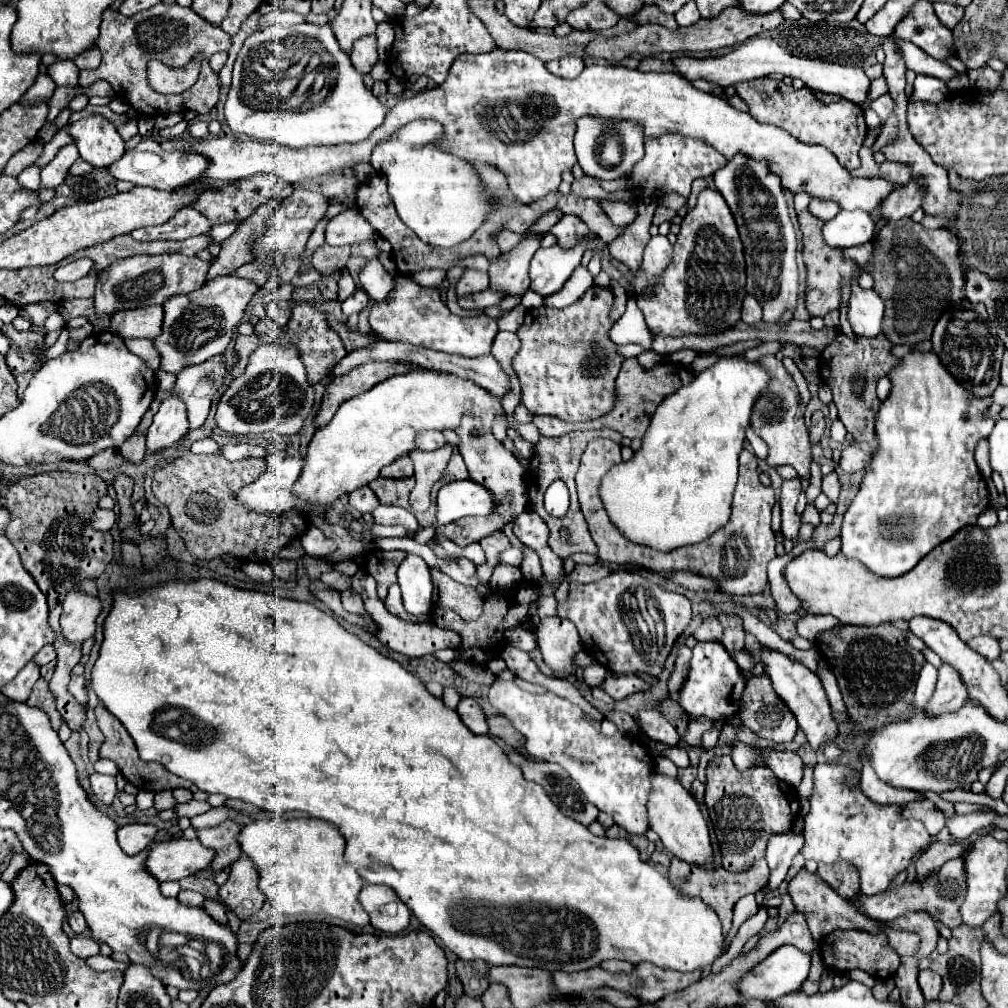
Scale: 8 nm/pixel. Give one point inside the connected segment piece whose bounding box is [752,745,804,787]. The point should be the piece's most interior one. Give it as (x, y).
(786, 765)

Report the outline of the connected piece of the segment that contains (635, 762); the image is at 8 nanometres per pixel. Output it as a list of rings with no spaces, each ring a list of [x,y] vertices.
[[[514,681],[492,683],[488,699],[512,721],[516,731],[526,737],[526,751],[532,759],[562,765],[580,785],[586,799],[600,811],[612,815],[612,819],[628,833],[644,835],[648,831],[646,799],[650,795],[650,771],[654,769],[654,759],[650,759],[648,751],[632,737],[620,733],[602,737],[598,727],[594,727],[570,701],[550,691],[542,695],[522,691]]]

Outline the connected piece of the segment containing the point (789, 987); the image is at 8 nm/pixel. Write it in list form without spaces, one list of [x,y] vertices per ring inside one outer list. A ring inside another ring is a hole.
[[[782,945],[774,953],[770,953],[762,963],[754,965],[746,975],[742,975],[734,987],[736,991],[746,999],[758,999],[758,1001],[776,1001],[788,993],[794,993],[802,987],[810,971],[810,957],[802,951],[798,951],[794,945]]]

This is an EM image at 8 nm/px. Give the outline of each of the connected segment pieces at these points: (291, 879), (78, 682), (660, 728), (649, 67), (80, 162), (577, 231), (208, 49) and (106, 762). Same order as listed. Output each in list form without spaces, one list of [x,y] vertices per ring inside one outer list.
[[[260,819],[240,829],[238,845],[256,865],[260,875],[258,889],[278,913],[330,915],[358,927],[370,923],[358,903],[364,879],[356,867],[346,861],[344,839],[334,825],[318,819]]]
[[[78,663],[74,669],[72,669],[72,679],[70,679],[70,685],[68,685],[68,691],[76,697],[78,703],[86,705],[88,703],[88,695],[86,695],[86,689],[84,689],[84,663]]]
[[[640,711],[638,713],[640,717],[640,727],[642,731],[654,739],[654,741],[662,741],[662,743],[668,743],[668,745],[678,745],[678,733],[676,729],[666,721],[666,717],[658,711]]]
[[[642,59],[640,61],[640,71],[670,71],[670,65],[664,65],[660,59]]]
[[[76,159],[76,161],[72,163],[72,167],[68,169],[68,175],[70,175],[70,177],[78,177],[78,175],[92,173],[92,171],[94,171],[94,167],[92,167],[90,163],[86,163],[84,159]]]
[[[564,215],[552,229],[550,233],[556,237],[556,245],[564,247],[564,249],[572,249],[580,243],[580,239],[588,233],[592,233],[586,223],[576,217],[576,215]]]
[[[158,3],[146,11],[140,11],[134,17],[124,17],[118,11],[106,9],[102,15],[100,37],[96,43],[96,47],[102,53],[102,63],[98,69],[80,71],[78,85],[90,87],[98,79],[108,81],[112,85],[112,89],[124,89],[122,95],[128,101],[128,105],[146,117],[158,117],[158,115],[168,115],[168,113],[178,113],[178,111],[182,113],[182,111],[190,111],[190,109],[194,109],[198,113],[208,113],[218,101],[220,81],[218,81],[218,75],[206,63],[202,63],[198,81],[180,95],[162,95],[162,93],[156,93],[148,85],[146,63],[150,59],[162,61],[162,45],[176,45],[182,49],[184,49],[184,45],[192,45],[194,47],[194,49],[190,49],[192,57],[200,53],[202,61],[206,61],[216,51],[228,51],[230,37],[226,37],[226,33],[220,27],[214,27],[214,25],[202,21],[202,17],[196,15],[190,7],[180,7],[176,3],[172,3],[172,5]]]
[[[98,759],[94,763],[94,771],[96,773],[106,773],[106,775],[118,775],[118,767],[110,759]]]

